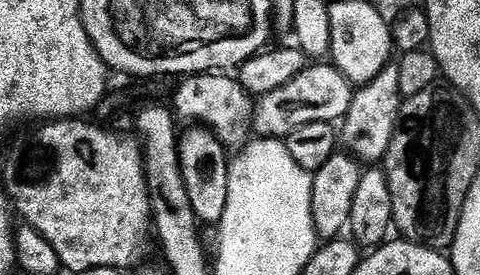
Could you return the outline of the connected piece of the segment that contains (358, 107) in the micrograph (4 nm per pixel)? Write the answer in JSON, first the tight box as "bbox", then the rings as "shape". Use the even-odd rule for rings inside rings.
{"bbox":[342,63,402,162],"shape":[[[389,63],[373,81],[359,86],[353,92],[349,111],[342,118],[342,137],[344,133],[345,145],[343,148],[361,162],[383,162],[390,147],[390,139],[394,139],[394,127],[401,102],[402,98],[398,91],[398,64]]]}

